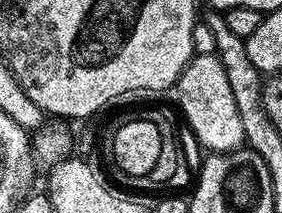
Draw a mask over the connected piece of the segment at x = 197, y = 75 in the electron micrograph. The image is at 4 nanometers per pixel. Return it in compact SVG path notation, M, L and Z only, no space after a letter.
M193 54L174 91L180 94L180 111L184 114L186 127L192 131L205 152L227 153L245 146L242 117L238 117L234 92L230 90L230 80L218 56Z

